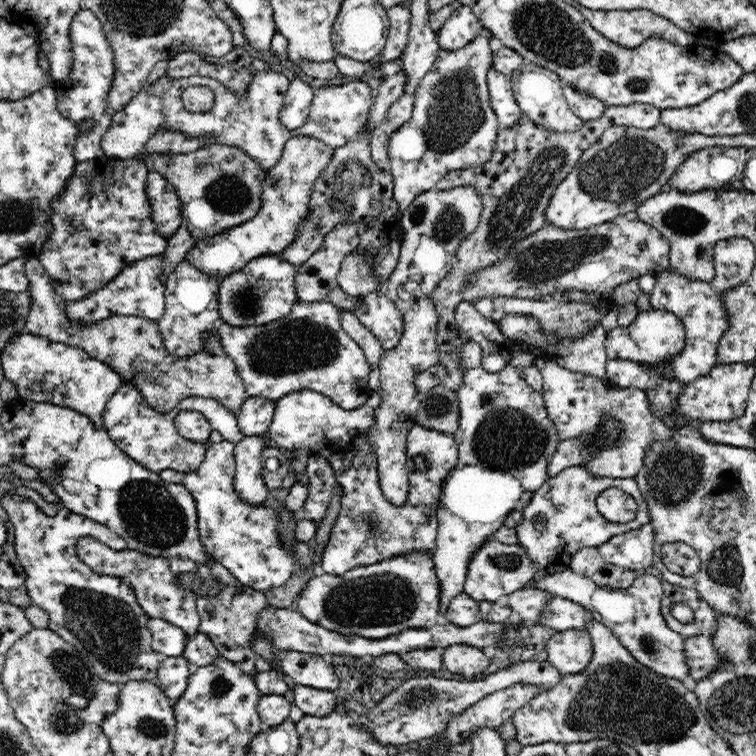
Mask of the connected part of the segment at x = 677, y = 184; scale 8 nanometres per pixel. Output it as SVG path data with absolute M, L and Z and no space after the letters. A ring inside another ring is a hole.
M704 148L676 168L674 178L670 178L666 189L676 189L682 193L722 189L740 172L742 180L747 161L747 148Z

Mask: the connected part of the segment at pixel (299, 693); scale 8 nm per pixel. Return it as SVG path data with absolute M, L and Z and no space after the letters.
M296 685L294 687L294 704L305 715L326 716L335 709L337 700L333 691Z

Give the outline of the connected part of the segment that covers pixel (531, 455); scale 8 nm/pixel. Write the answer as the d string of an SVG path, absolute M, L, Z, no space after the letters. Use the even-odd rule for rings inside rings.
M468 341L464 344L458 346L458 357L460 357L460 369L464 371L462 377L464 377L464 382L462 387L456 391L459 404L459 426L457 431L453 434L456 444L458 444L459 457L456 466L452 471L448 473L447 479L443 484L443 491L441 498L438 500L440 506L438 514L438 528L437 528L437 538L436 538L436 550L432 553L434 568L436 571L436 576L440 585L440 615L446 615L448 606L451 601L462 593L464 590L464 583L467 575L467 568L471 556L476 552L477 548L480 548L488 539L492 538L493 534L504 526L505 518L513 510L523 510L523 508L529 503L531 496L540 488L546 480L549 479L546 468L548 468L548 462L550 457L556 452L559 445L558 433L556 433L556 425L552 422L552 419L548 416L548 411L545 407L545 402L543 401L543 395L540 391L533 390L526 382L525 378L521 376L522 369L524 367L529 367L534 363L536 356L529 352L520 352L513 350L510 353L510 361L508 366L505 366L500 372L491 373L484 370L481 365L481 358L483 357L483 350L478 343Z

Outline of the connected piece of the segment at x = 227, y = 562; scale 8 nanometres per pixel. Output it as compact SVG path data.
M180 410L174 417L178 433L194 442L210 441L201 465L189 473L166 469L159 472L164 482L181 484L192 494L197 508L197 527L205 551L222 563L239 582L253 590L266 593L286 584L293 575L296 559L290 549L281 546L278 512L267 505L250 505L235 491L235 444L214 435L211 424L197 410Z

